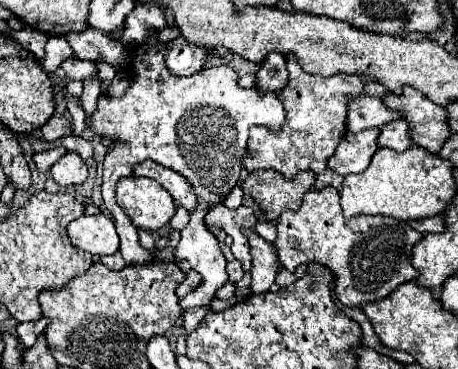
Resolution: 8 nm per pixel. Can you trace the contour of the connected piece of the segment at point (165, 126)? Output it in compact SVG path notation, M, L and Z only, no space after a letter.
M153 33L143 45L131 49L127 59L131 83L127 91L123 97L101 95L95 113L87 121L87 127L93 133L115 135L119 139L119 151L105 157L101 191L105 207L115 221L117 235L121 239L119 251L127 265L153 260L152 254L139 245L137 229L133 227L131 219L115 203L117 183L119 179L131 175L131 163L153 159L155 163L183 175L197 193L197 205L191 211L189 225L181 229L181 241L177 245L177 257L185 257L203 277L201 287L181 299L181 307L191 309L209 305L215 297L215 291L227 281L227 261L219 249L215 233L205 225L205 215L213 205L223 203L229 191L237 185L243 159L249 153L249 127L263 125L267 129L279 129L285 121L285 109L273 91L261 93L257 89L239 87L239 75L229 65L207 67L189 77L175 77L165 67L163 55L165 45L159 43L157 33Z

